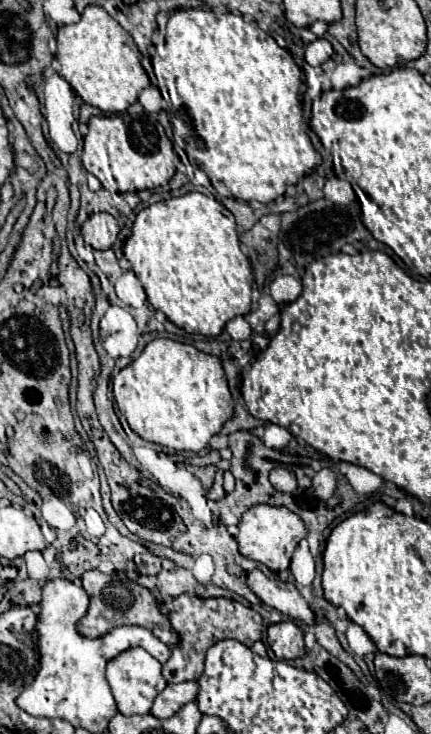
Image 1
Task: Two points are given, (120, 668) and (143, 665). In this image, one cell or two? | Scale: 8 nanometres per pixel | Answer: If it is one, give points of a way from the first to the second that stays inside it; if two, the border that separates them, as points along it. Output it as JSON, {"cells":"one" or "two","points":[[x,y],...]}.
{"cells":"one","points":[[135,670]]}

